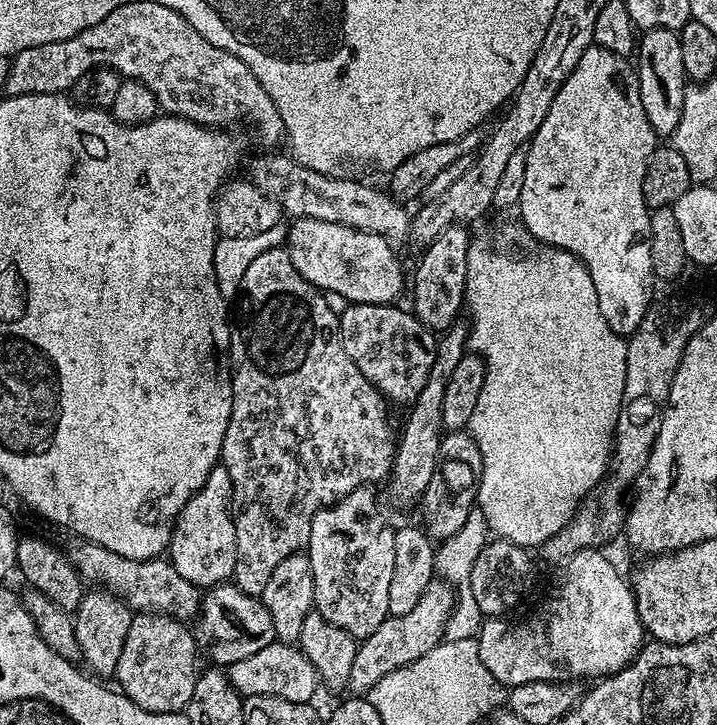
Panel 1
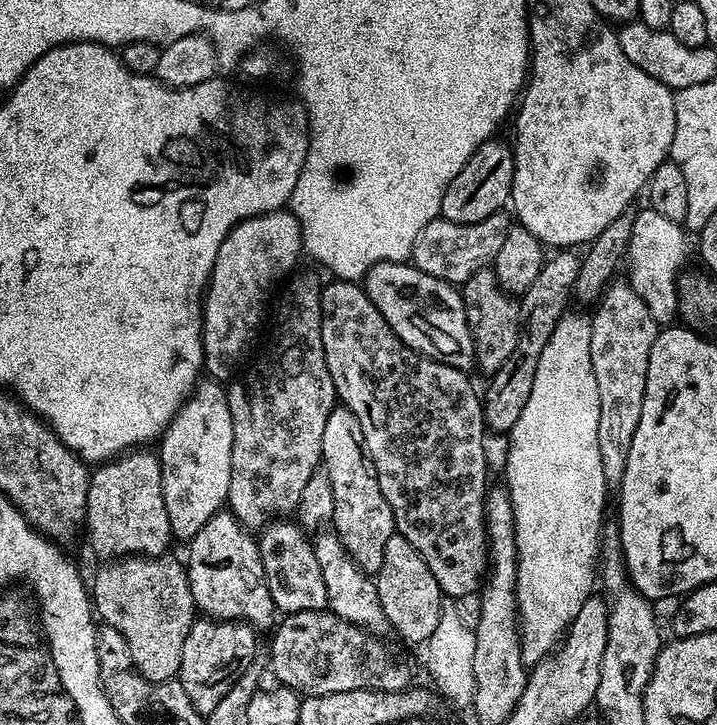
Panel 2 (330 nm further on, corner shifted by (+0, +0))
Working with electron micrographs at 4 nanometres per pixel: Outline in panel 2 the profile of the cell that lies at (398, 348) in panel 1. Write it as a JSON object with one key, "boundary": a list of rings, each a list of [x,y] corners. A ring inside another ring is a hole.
{"boundary":[[[339,278],[331,282],[323,285],[320,294],[326,366],[339,403],[350,409],[358,418],[358,426],[362,426],[364,451],[372,461],[386,502],[390,502],[396,532],[422,554],[445,597],[479,593],[488,575],[484,496],[490,487],[490,471],[482,454],[486,425],[481,393],[468,381],[465,369],[431,360],[403,344],[359,283]]]}

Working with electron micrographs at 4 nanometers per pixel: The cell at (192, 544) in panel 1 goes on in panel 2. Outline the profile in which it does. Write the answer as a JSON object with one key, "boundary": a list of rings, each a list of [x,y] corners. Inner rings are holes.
{"boundary":[[[211,378],[201,379],[158,441],[162,494],[166,498],[170,530],[177,541],[192,541],[194,534],[198,534],[198,530],[202,530],[202,526],[206,526],[206,522],[210,522],[210,518],[214,518],[214,514],[227,505],[230,490],[230,454],[233,450],[234,422],[230,422],[230,406],[225,385]]]}

